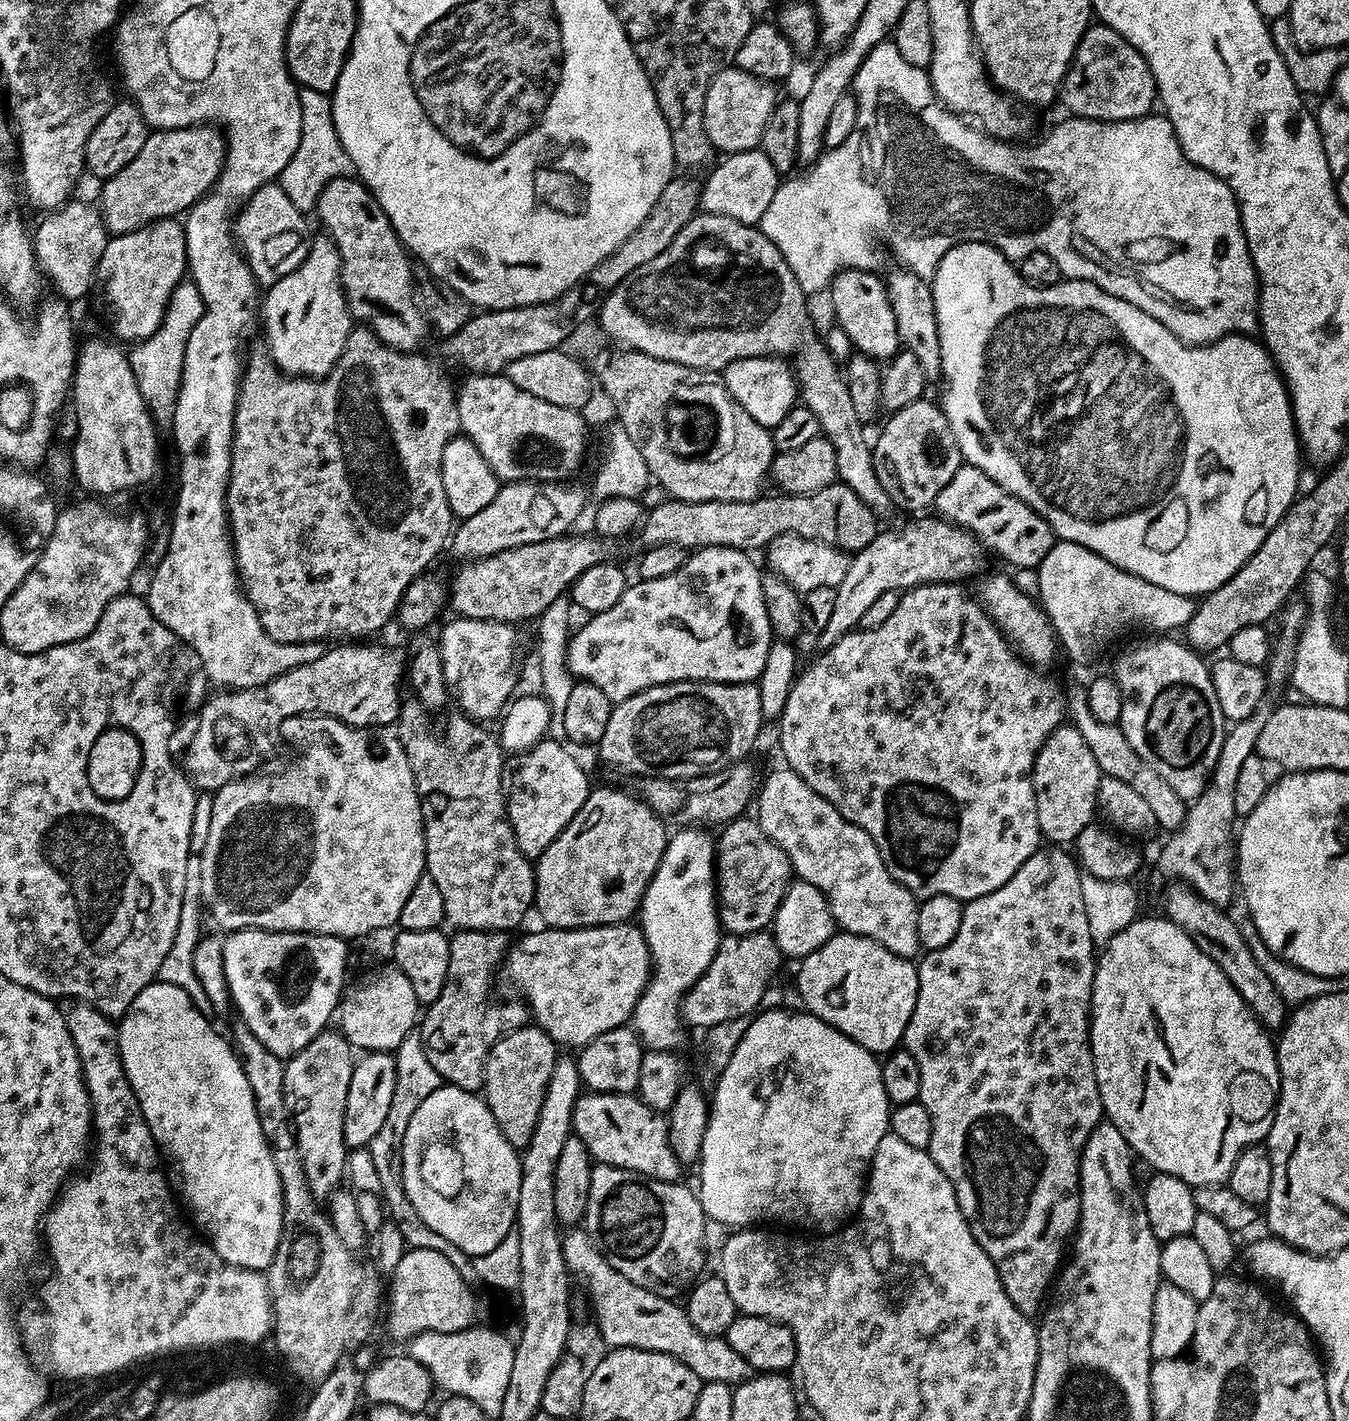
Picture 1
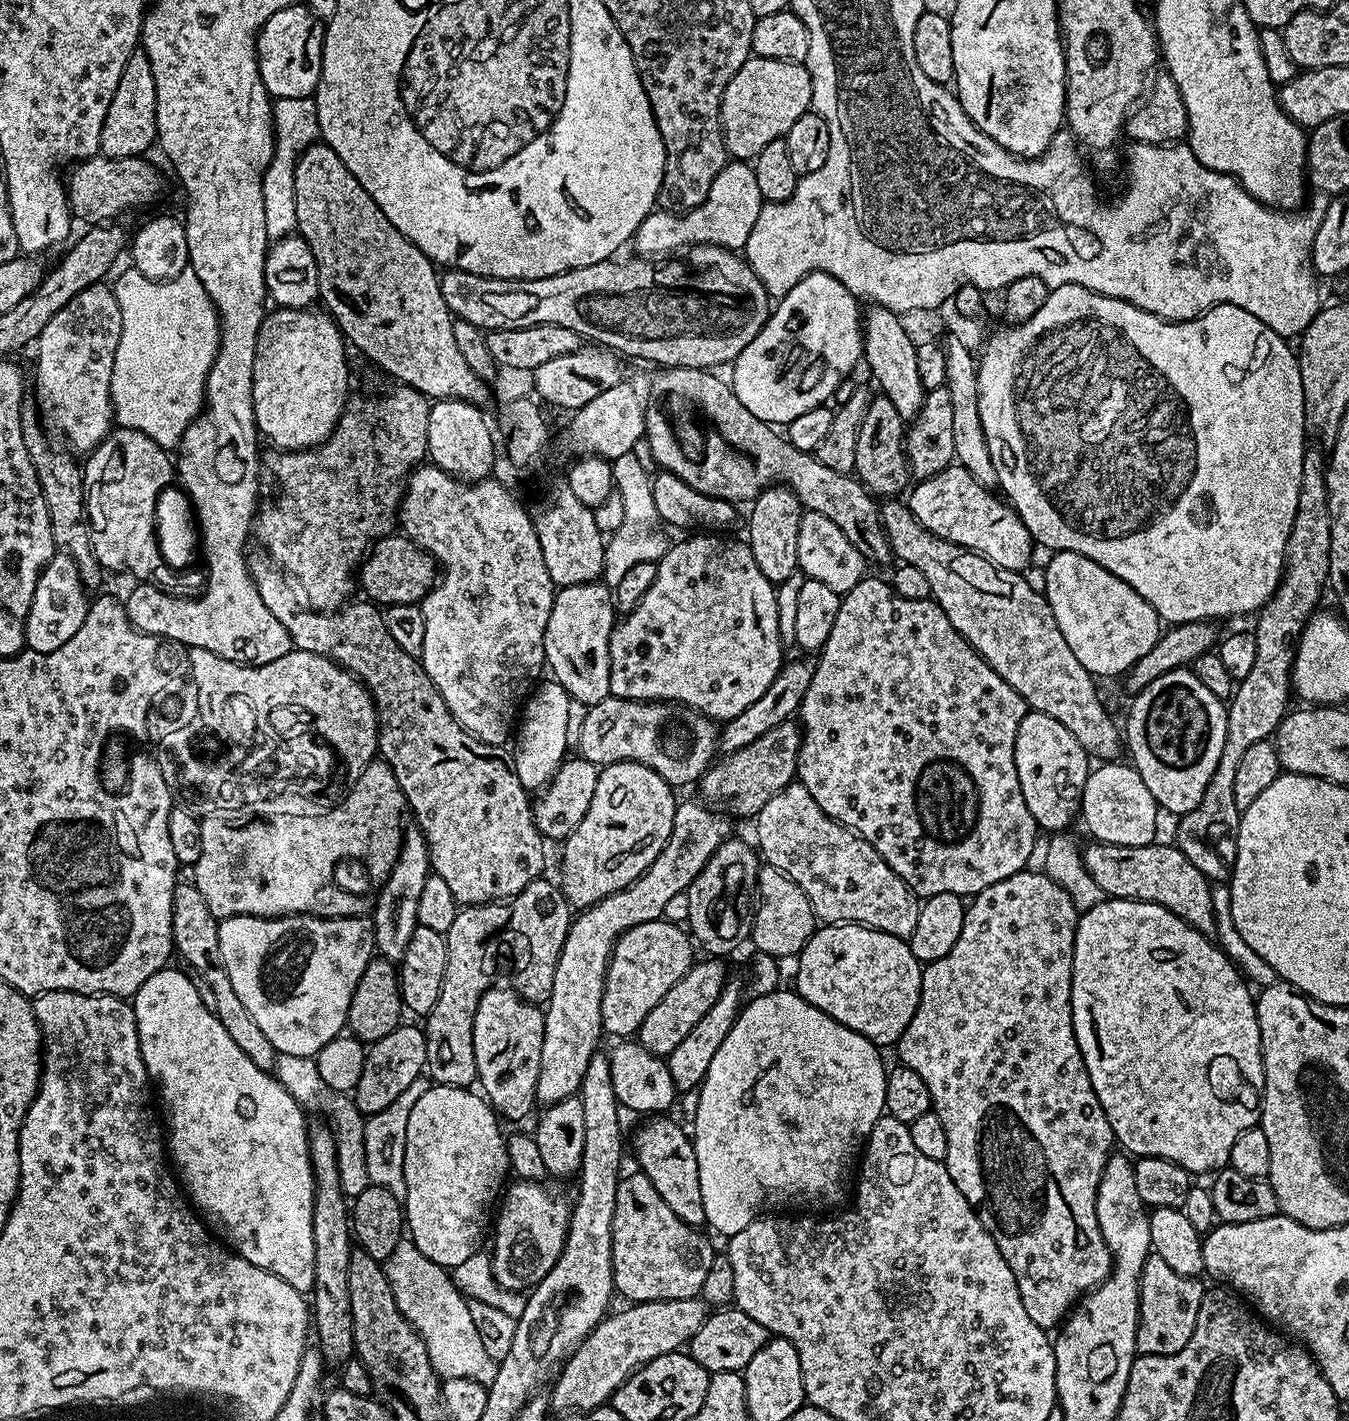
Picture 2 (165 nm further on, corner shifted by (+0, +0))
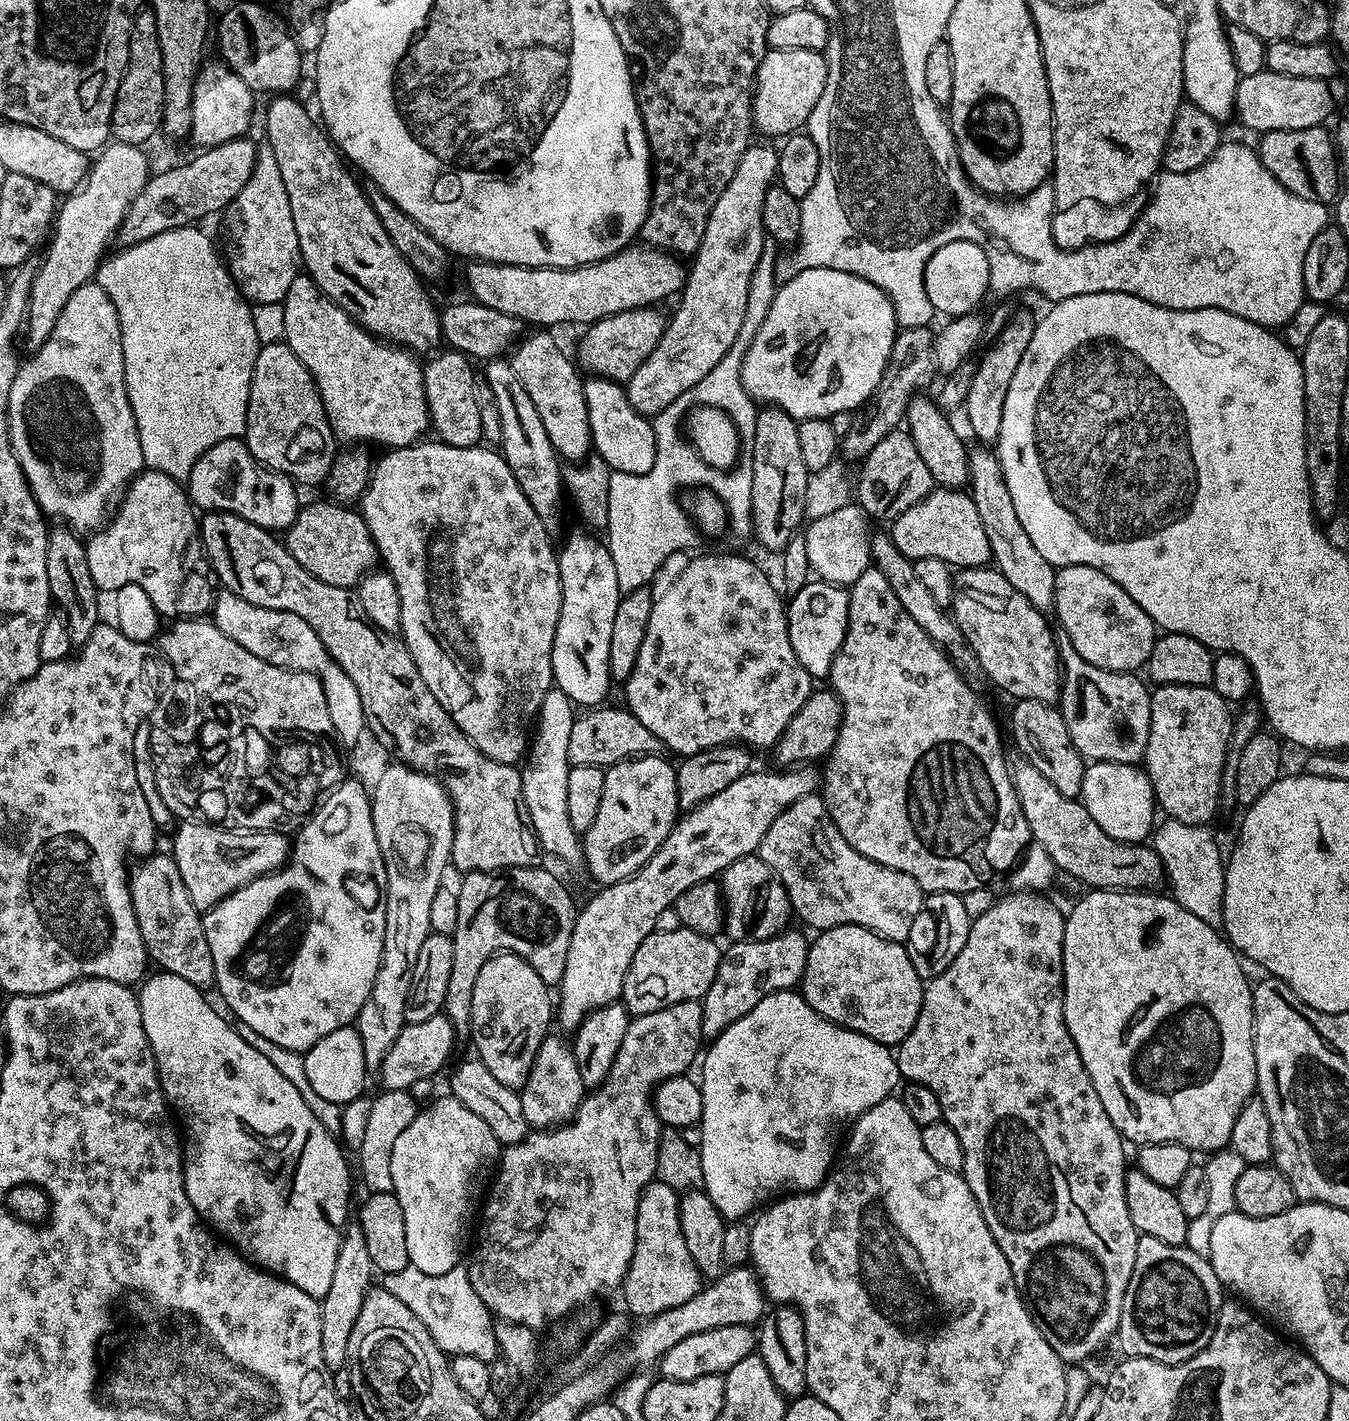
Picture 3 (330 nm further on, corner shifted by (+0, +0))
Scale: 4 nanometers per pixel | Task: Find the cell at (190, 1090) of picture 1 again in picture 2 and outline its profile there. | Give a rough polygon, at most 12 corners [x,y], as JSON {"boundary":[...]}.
{"boundary":[[189,973],[131,1001],[166,1148],[246,1262],[314,1286],[310,1124]]}

